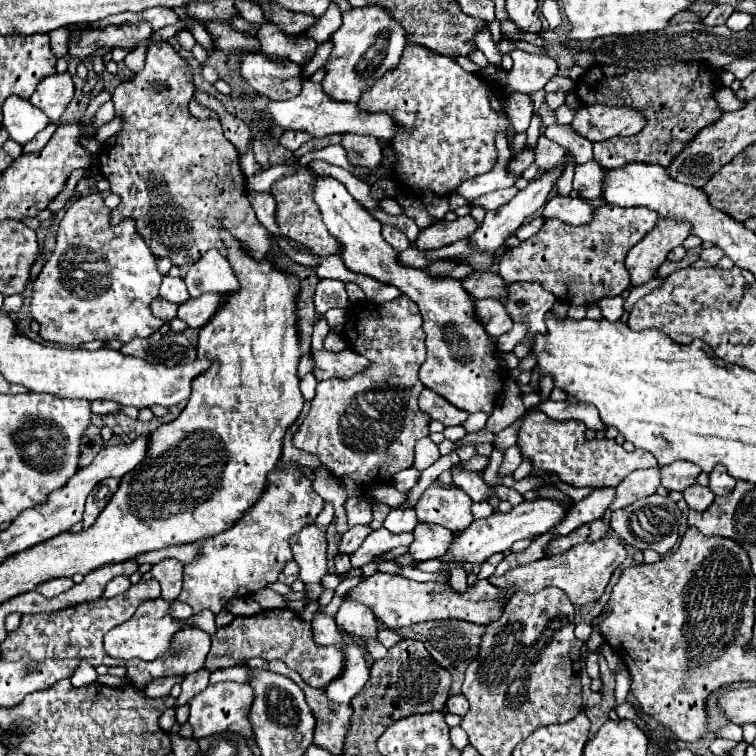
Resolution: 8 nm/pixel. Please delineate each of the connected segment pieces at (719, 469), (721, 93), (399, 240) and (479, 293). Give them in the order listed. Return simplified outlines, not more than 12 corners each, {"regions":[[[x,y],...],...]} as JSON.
{"regions":[[[723,465],[709,475],[709,489],[715,495],[729,495],[737,485]],[[729,87],[717,91],[719,109],[737,111],[745,103],[739,101]],[[383,225],[383,239],[397,251],[411,241],[395,225]],[[471,271],[463,281],[473,299],[507,295],[505,281],[495,273]]]}

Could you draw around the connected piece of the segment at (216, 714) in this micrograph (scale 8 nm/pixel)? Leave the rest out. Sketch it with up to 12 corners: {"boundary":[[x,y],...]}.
{"boundary":[[243,683],[207,685],[189,705],[193,739],[237,733],[255,691]]}

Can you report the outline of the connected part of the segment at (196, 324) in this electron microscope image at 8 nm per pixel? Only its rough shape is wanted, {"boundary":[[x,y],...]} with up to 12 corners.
{"boundary":[[205,293],[179,305],[189,327],[207,325],[223,303],[219,293]]}

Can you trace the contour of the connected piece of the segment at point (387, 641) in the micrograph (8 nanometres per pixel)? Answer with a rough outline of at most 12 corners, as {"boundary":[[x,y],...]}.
{"boundary":[[381,629],[377,639],[393,647],[403,637],[397,631]]}

